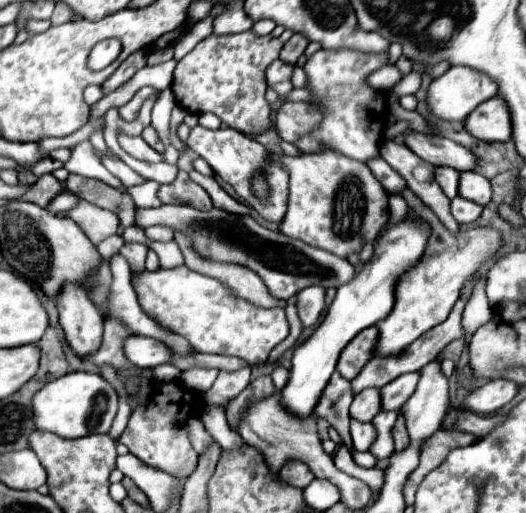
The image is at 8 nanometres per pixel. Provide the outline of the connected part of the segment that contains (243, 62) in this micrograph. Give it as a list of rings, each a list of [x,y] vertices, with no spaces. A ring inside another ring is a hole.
[[[253,31],[235,33],[235,35],[215,35],[211,33],[205,37],[191,53],[187,53],[175,67],[171,91],[175,101],[191,113],[215,113],[227,127],[233,127],[241,133],[263,133],[271,125],[271,107],[265,101],[265,69],[279,57],[283,43],[273,35],[259,37]]]

